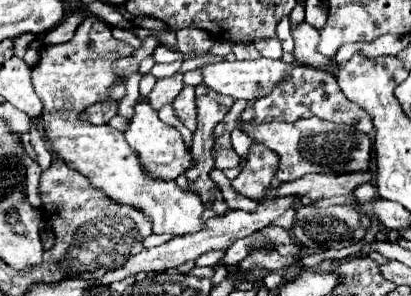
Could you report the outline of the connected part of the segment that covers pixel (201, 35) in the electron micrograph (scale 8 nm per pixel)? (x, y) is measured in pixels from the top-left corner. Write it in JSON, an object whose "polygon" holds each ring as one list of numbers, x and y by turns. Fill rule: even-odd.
{"polygon":[[184,28,176,31,177,49,183,53,195,52,199,55,210,51,215,43,212,36,202,29]]}

